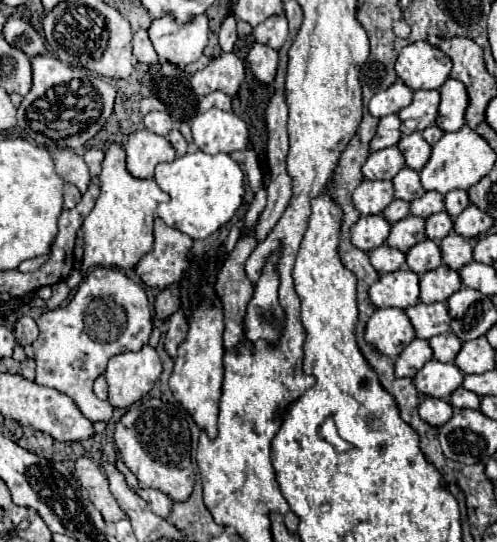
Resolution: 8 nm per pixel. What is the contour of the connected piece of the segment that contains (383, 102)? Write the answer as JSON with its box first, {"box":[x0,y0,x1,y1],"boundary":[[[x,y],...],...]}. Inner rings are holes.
{"box":[368,79,412,119],"boundary":[[[398,79],[394,85],[384,89],[382,93],[376,93],[368,105],[368,111],[372,117],[380,119],[390,113],[398,113],[412,101],[412,91]]]}

